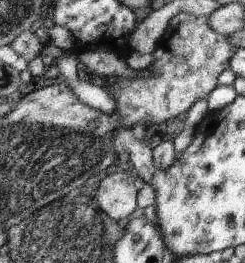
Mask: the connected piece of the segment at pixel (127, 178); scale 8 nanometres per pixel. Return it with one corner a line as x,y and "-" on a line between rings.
115,172
100,182
95,199
110,218
128,220
134,211
138,211
136,194
139,190
134,185
134,177
129,172

